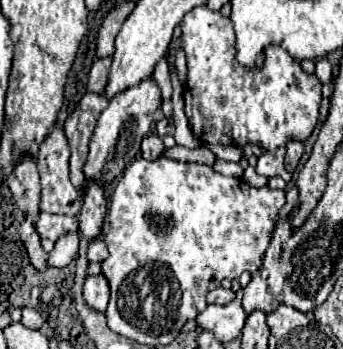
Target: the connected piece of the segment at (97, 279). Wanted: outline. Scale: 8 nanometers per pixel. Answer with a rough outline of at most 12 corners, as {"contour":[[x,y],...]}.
{"contour":[[100,276],[84,280],[82,298],[88,308],[104,312],[110,296]]}

